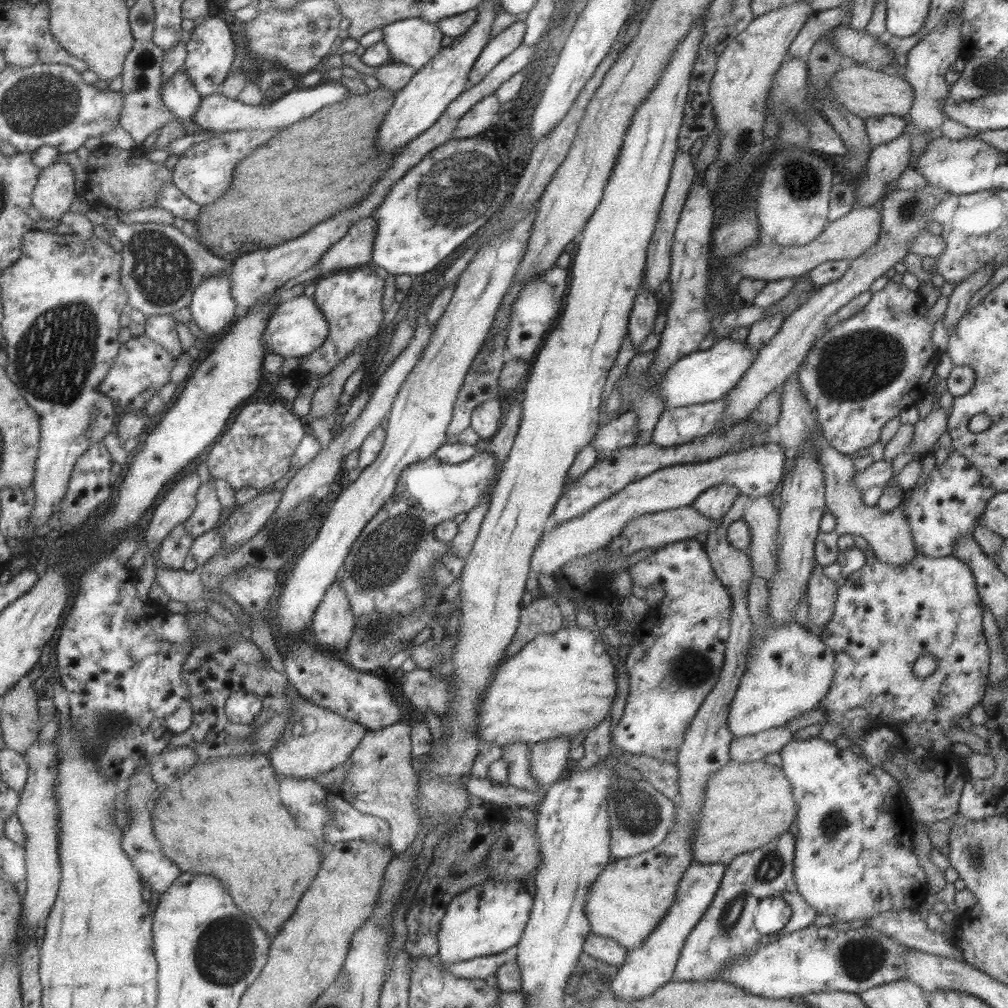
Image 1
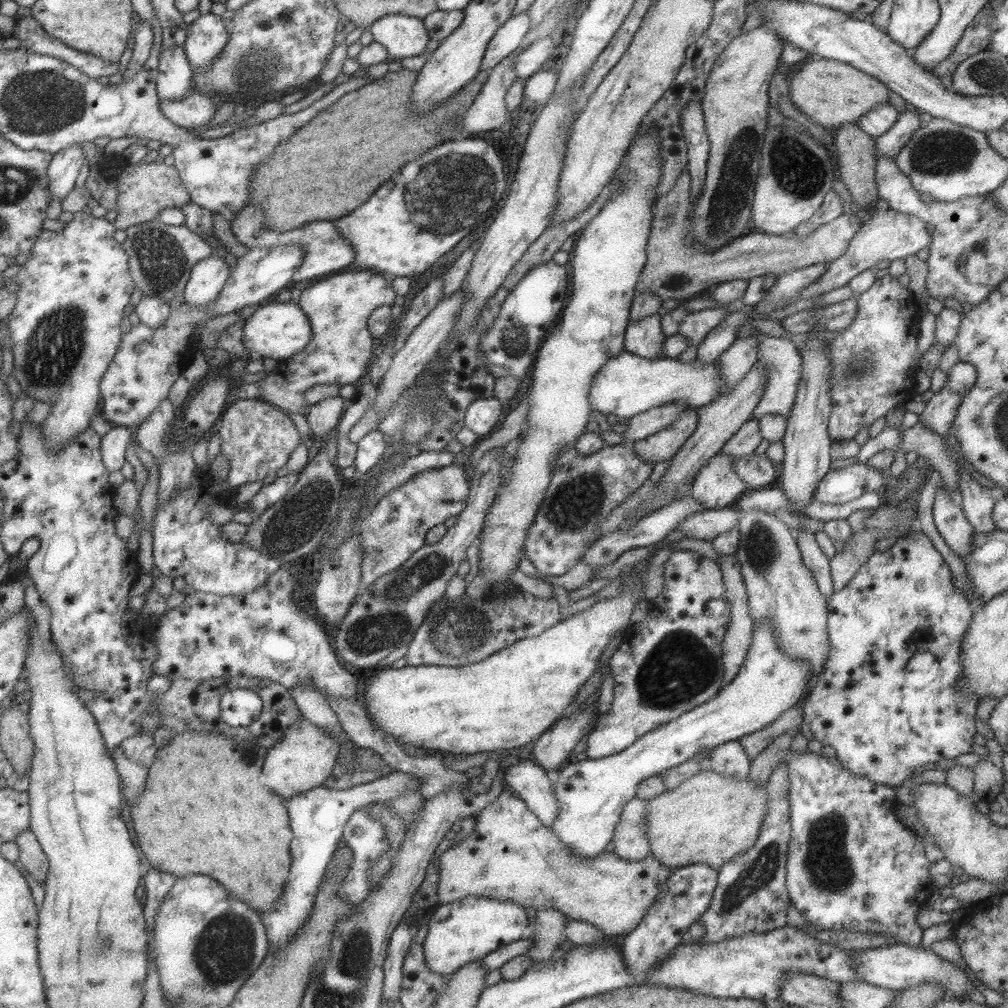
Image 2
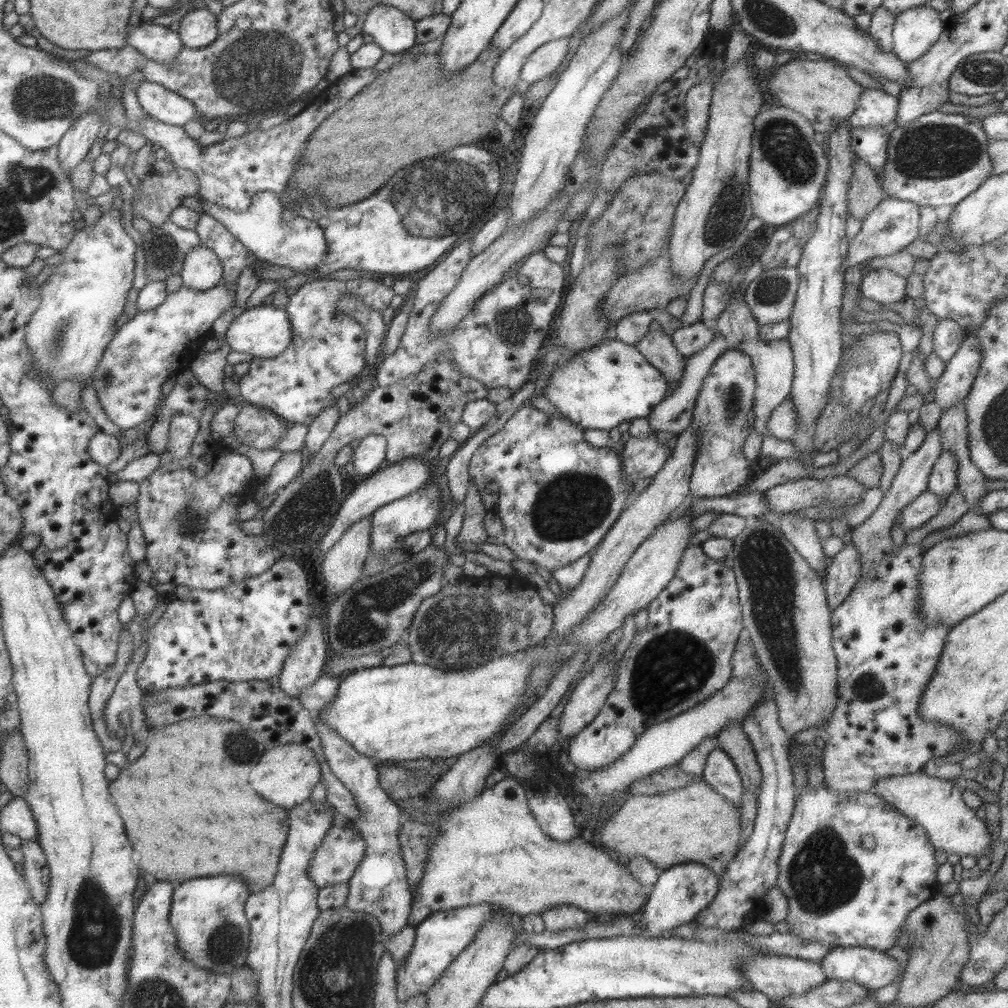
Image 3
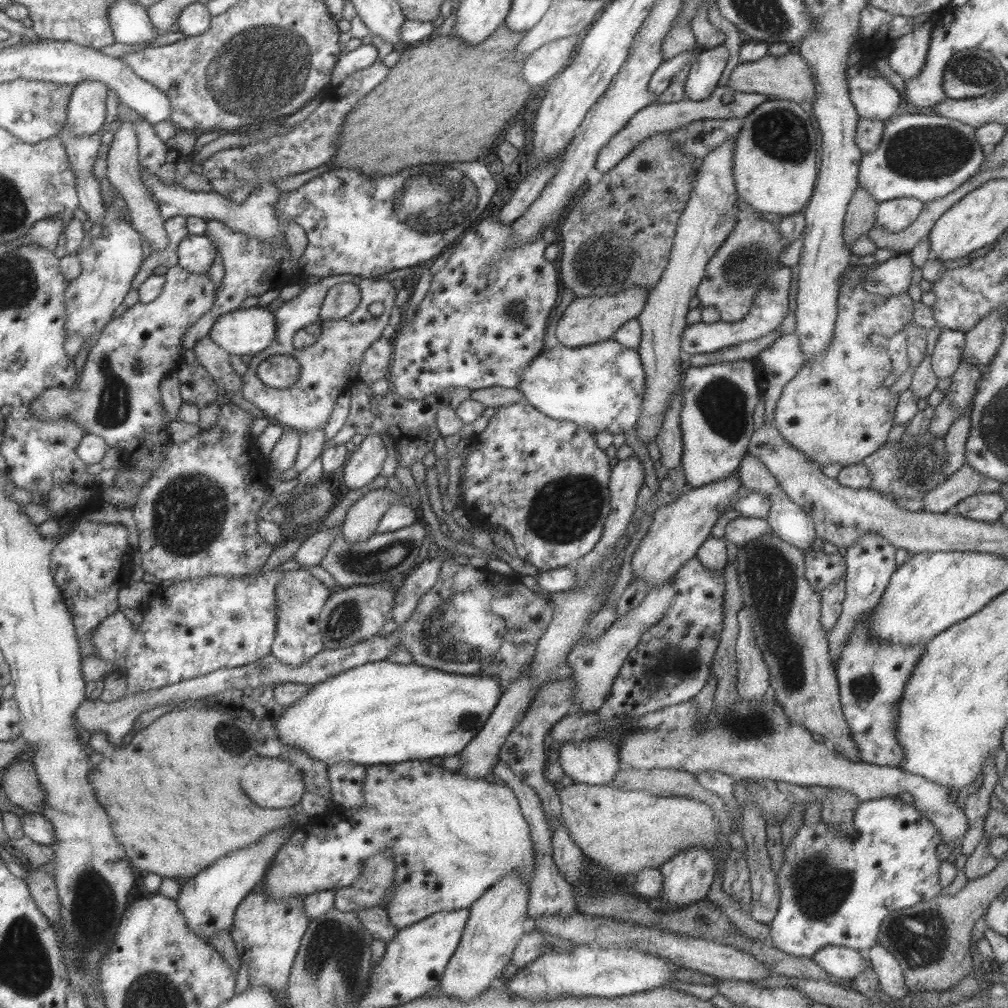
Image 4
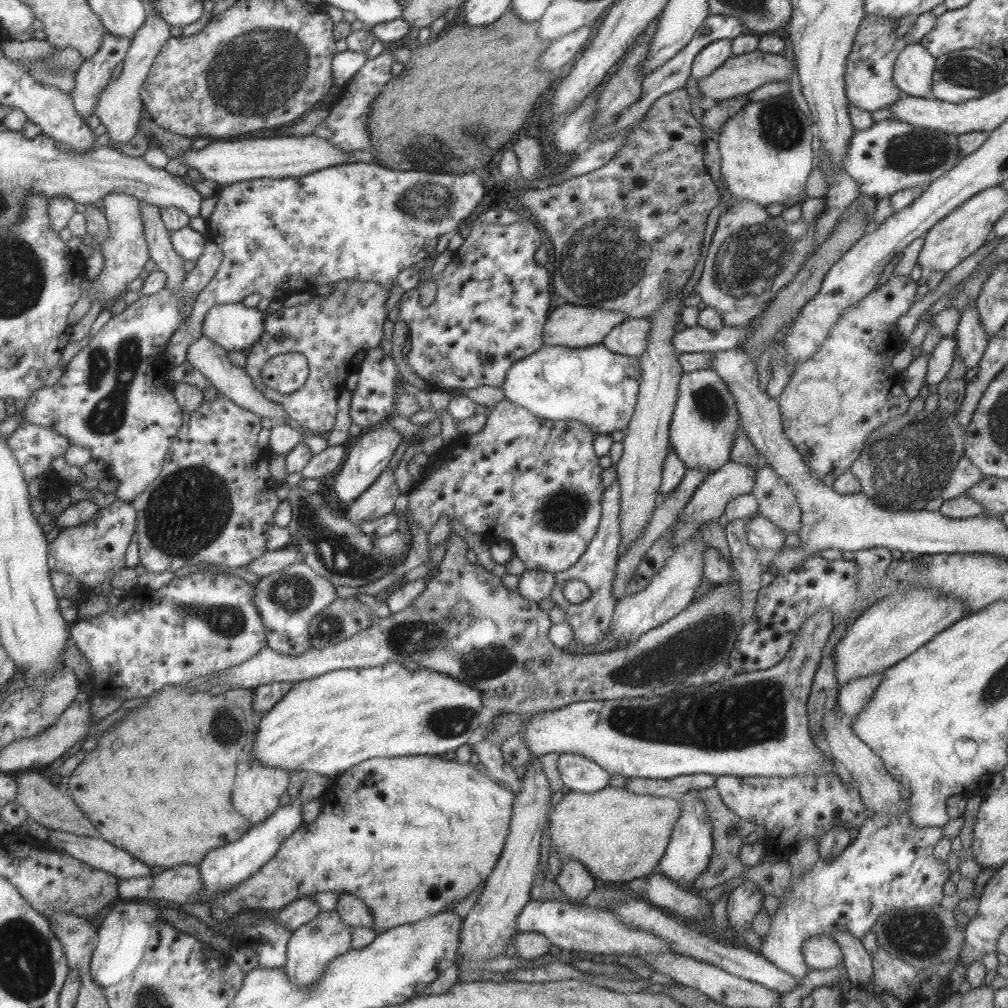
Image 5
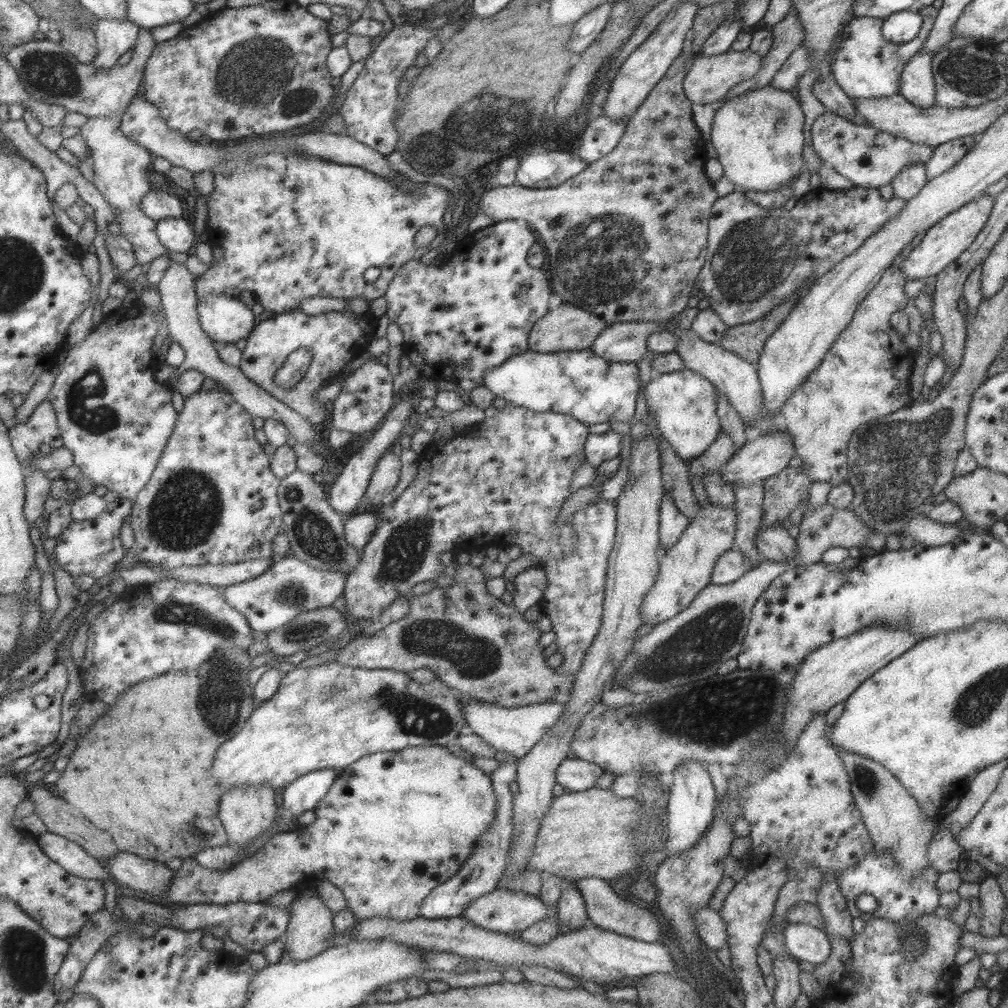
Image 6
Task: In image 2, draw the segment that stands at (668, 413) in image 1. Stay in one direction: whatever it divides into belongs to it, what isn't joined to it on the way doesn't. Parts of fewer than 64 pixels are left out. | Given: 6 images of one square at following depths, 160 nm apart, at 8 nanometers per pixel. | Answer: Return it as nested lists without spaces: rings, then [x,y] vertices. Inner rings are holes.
[[[695,407],[688,408],[679,419],[675,419],[675,422],[669,424],[667,428],[663,428],[643,440],[634,440],[629,446],[645,462],[657,464],[657,462],[671,458],[685,442],[685,439],[693,434],[695,426],[697,426],[697,410]]]

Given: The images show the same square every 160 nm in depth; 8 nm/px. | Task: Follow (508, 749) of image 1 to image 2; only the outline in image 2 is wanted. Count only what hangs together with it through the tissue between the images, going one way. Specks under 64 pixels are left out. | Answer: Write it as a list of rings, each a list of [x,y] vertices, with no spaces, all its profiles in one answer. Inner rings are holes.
[[[519,759],[503,771],[504,786],[507,786],[526,804],[543,826],[549,828],[557,818],[558,802],[555,796],[553,775],[527,759]]]

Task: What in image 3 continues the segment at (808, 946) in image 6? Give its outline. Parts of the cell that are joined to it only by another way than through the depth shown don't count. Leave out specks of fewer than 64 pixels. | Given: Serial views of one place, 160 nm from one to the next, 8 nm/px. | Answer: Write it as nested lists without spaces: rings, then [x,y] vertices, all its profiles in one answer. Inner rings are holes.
[[[833,947],[819,961],[827,979],[853,981],[872,989],[897,980],[897,976],[904,971],[884,951],[869,947]]]

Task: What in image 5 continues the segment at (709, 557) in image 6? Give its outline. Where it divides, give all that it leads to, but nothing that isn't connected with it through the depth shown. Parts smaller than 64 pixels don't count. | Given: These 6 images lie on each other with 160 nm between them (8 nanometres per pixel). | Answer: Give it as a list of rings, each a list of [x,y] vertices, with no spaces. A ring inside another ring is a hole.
[[[693,535],[679,543],[643,590],[616,600],[609,630],[605,633],[606,640],[599,649],[616,647],[617,644],[620,646],[631,638],[645,634],[647,630],[656,628],[679,614],[691,603],[696,588],[703,579],[704,550],[708,547],[700,535]]]

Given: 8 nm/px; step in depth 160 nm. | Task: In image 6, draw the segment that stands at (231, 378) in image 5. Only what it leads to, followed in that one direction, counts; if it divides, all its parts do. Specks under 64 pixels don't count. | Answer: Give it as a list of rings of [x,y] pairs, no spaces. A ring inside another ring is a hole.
[[[170,260],[161,280],[155,285],[160,296],[162,312],[164,313],[172,344],[181,346],[184,351],[184,360],[179,364],[177,373],[180,374],[185,370],[197,370],[197,372],[203,373],[205,378],[213,380],[215,385],[222,387],[231,396],[233,402],[241,405],[251,417],[263,420],[271,418],[277,420],[283,427],[287,428],[289,435],[294,438],[296,443],[305,444],[310,448],[308,444],[318,440],[318,428],[311,426],[303,416],[296,414],[292,408],[289,408],[283,402],[280,402],[265,390],[256,386],[241,371],[221,362],[219,356],[215,353],[215,349],[213,349],[211,338],[203,332],[197,318],[197,298],[194,280],[195,278],[187,271],[184,264],[175,263]]]

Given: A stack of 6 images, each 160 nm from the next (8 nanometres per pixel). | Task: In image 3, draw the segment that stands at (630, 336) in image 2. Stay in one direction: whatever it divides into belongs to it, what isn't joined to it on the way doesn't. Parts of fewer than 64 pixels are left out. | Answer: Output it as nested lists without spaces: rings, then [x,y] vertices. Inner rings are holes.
[[[654,324],[641,337],[641,340],[636,342],[634,349],[644,356],[647,363],[663,374],[663,377],[667,379],[667,387],[677,388],[683,377],[686,360],[675,350],[671,337],[669,338],[661,328],[657,328]]]

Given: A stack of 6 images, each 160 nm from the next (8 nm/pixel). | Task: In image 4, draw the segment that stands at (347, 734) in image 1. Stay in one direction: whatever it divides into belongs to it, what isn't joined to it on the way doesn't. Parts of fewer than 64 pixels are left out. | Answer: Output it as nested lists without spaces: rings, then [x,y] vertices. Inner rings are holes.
[[[254,755],[241,770],[241,788],[253,804],[261,808],[298,807],[304,793],[298,768],[281,758]]]

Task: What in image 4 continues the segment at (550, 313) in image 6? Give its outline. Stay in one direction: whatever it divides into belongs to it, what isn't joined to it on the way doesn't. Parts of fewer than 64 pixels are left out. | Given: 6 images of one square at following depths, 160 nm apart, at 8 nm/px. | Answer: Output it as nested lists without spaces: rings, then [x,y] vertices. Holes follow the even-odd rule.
[[[630,286],[617,294],[607,296],[581,296],[575,297],[565,310],[555,326],[554,336],[560,345],[575,348],[578,346],[590,345],[602,340],[609,340],[613,333],[628,320],[637,318],[646,303],[647,288]]]

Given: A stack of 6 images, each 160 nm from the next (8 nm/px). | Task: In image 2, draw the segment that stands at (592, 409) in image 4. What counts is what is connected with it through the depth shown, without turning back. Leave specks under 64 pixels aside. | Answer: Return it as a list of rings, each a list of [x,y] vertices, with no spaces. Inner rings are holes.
[[[622,349],[619,355],[607,360],[593,376],[588,401],[595,412],[605,417],[612,414],[620,421],[627,421],[648,408],[666,405],[671,401],[683,401],[695,408],[706,405],[719,396],[721,384],[723,381],[719,379],[717,362],[703,365],[695,360],[681,363],[676,358],[649,360]]]

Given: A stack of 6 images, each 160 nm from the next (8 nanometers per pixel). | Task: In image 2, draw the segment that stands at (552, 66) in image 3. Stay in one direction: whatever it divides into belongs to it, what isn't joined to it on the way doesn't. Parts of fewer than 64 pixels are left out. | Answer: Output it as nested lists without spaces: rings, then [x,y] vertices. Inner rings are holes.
[[[543,37],[531,42],[527,48],[515,59],[514,71],[519,79],[526,79],[543,66],[543,62],[553,52],[553,38]]]

